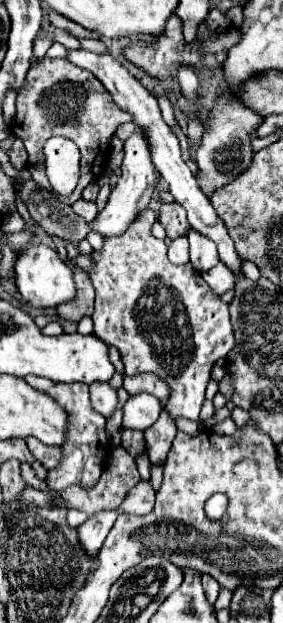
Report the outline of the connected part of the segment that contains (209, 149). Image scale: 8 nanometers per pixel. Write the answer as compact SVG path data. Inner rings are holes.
M222 95L222 99L216 103L212 115L210 115L210 125L202 135L202 143L196 151L196 163L198 163L198 185L200 189L210 195L214 189L226 185L232 181L238 173L242 173L250 161L252 161L252 147L250 147L250 135L254 133L256 127L264 121L262 115L254 113L248 109L242 101L238 99L228 99Z

